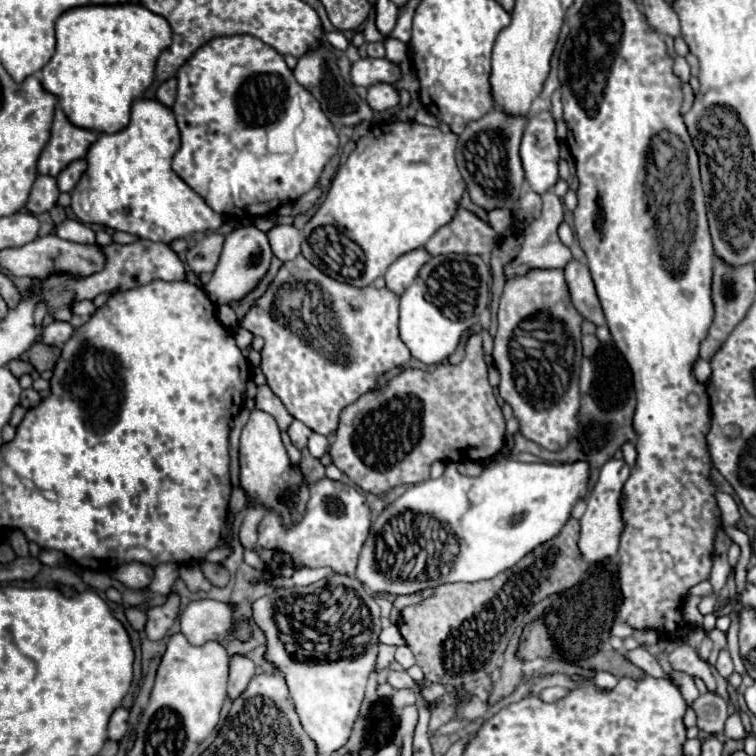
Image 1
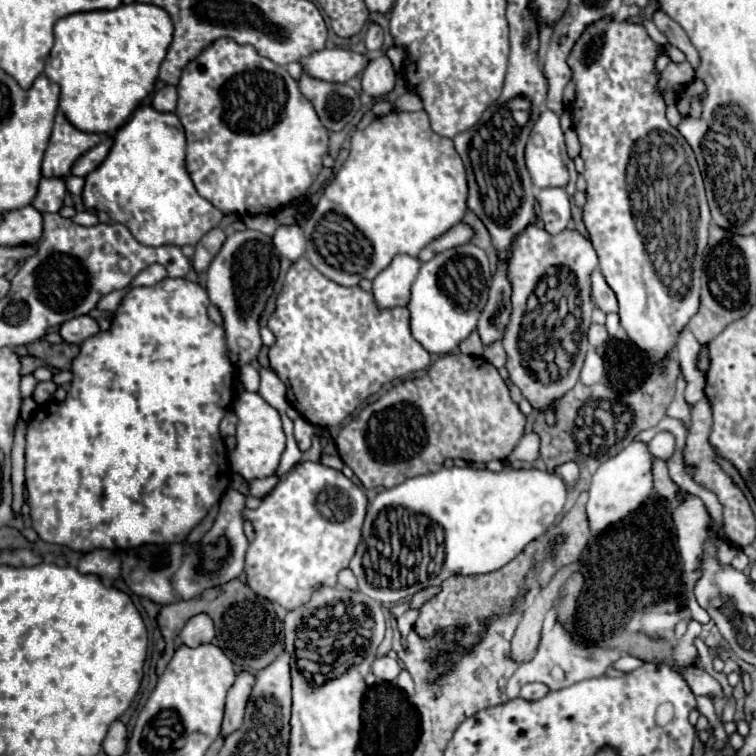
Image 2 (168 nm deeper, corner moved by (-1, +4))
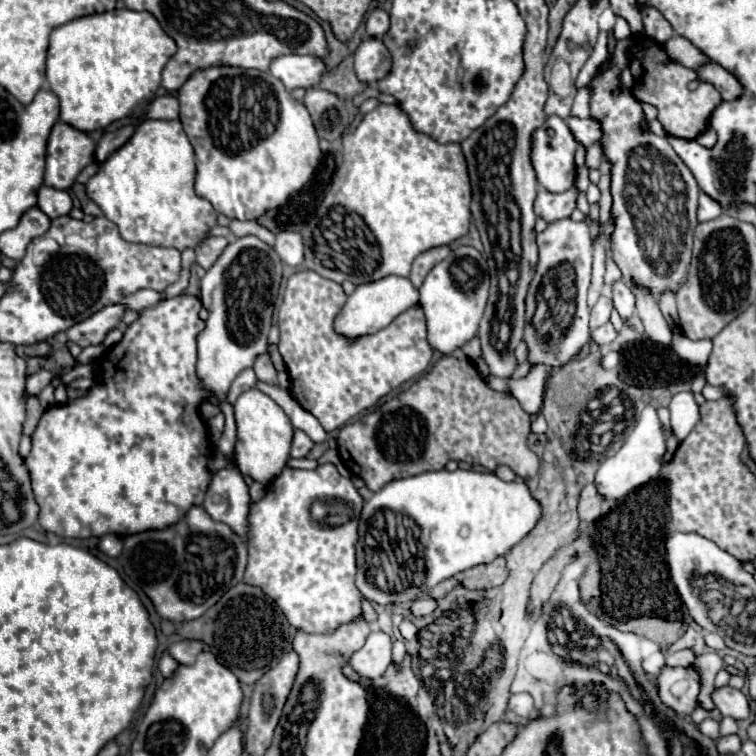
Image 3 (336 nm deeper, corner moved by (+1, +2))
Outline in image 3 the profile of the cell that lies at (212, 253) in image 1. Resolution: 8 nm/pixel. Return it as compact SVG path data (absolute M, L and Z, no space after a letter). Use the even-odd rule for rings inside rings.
M208 236L208 238L196 248L196 262L198 262L204 270L208 270L208 268L216 262L216 258L222 254L222 250L226 248L226 244L228 244L226 238Z

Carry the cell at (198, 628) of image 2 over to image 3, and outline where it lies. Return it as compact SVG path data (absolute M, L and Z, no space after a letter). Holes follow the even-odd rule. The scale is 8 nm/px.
M180 640L180 642L174 642L168 650L170 654L174 654L174 658L180 664L190 664L204 650L204 646L206 644L202 640Z

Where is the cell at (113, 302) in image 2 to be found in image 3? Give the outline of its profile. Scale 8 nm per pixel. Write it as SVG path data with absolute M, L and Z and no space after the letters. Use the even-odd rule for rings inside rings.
M143 289L136 296L132 296L130 302L126 302L126 306L130 310L141 310L142 308L156 306L160 300L162 300L162 295L159 292L152 289Z

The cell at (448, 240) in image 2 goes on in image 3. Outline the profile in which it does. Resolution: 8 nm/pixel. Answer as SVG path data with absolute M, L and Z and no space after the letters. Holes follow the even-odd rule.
M436 246L436 248L422 252L412 264L412 272L410 272L412 284L418 288L422 284L422 278L428 274L430 266L442 262L442 258L446 258L446 254L450 254L450 246Z

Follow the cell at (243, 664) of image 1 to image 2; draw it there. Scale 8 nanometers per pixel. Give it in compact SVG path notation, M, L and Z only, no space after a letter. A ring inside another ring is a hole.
M242 670L236 676L234 686L228 692L228 700L226 700L226 712L224 712L224 722L222 722L222 738L228 738L232 732L236 732L236 728L240 728L240 724L244 722L244 708L246 702L250 698L254 686L254 676L248 670Z

